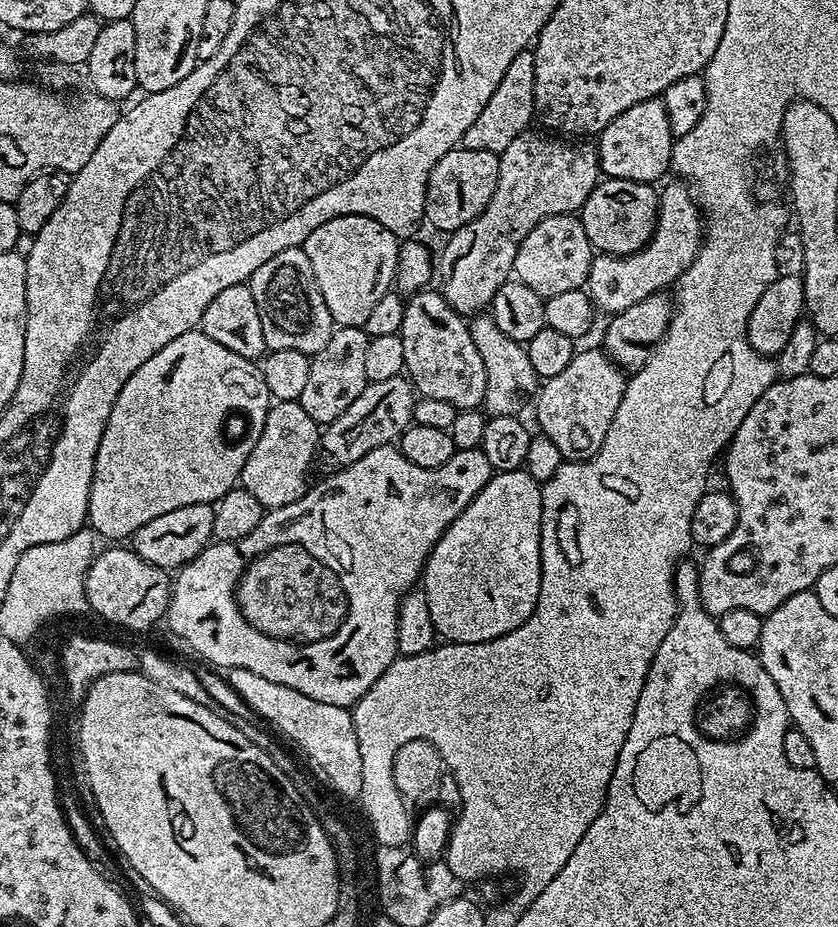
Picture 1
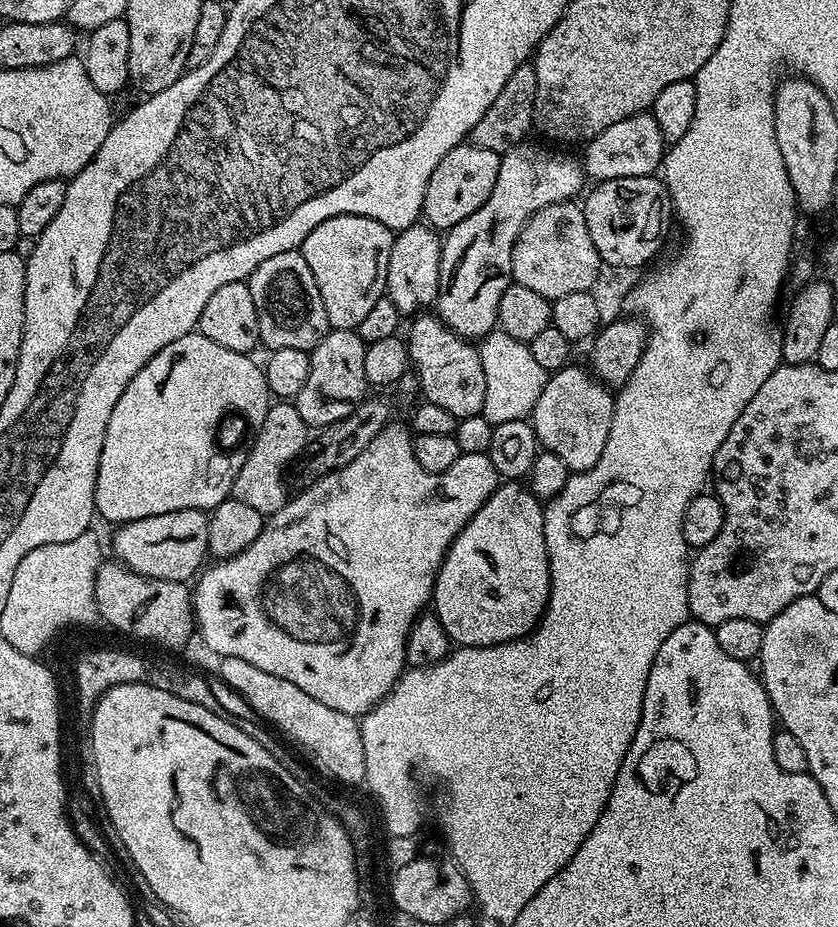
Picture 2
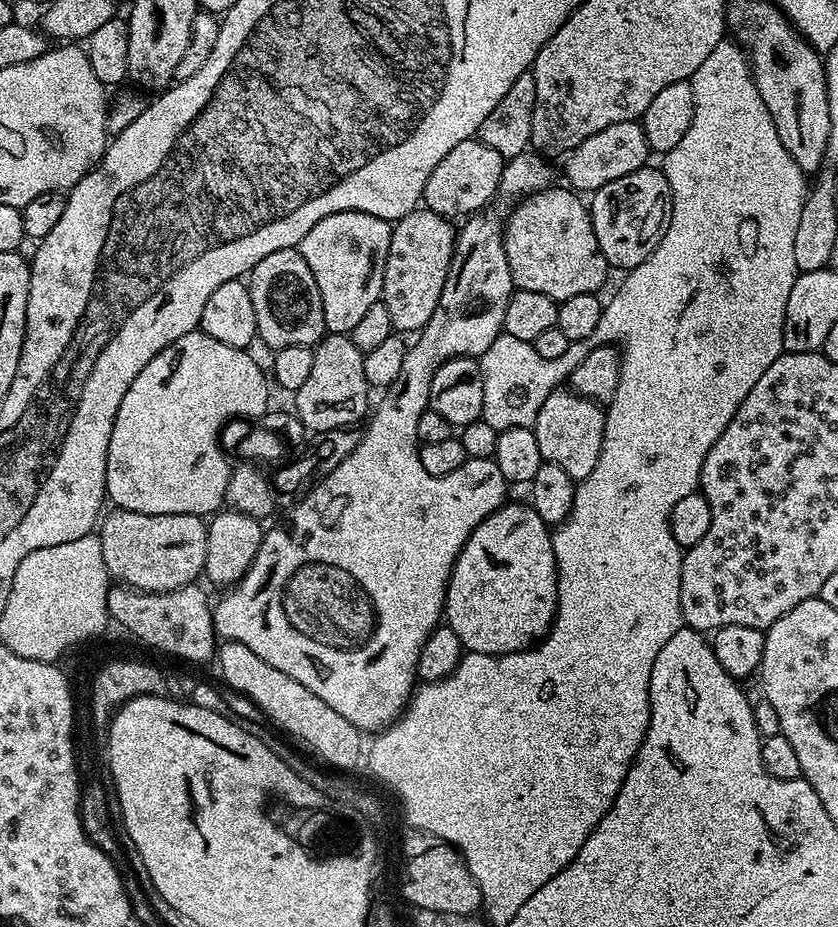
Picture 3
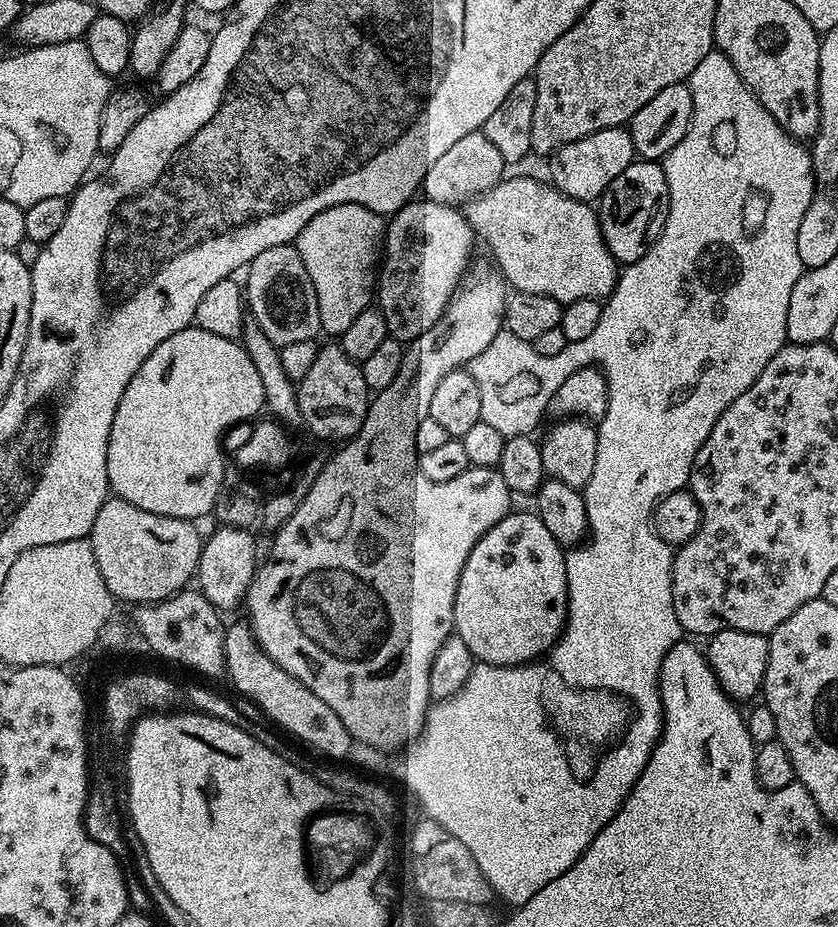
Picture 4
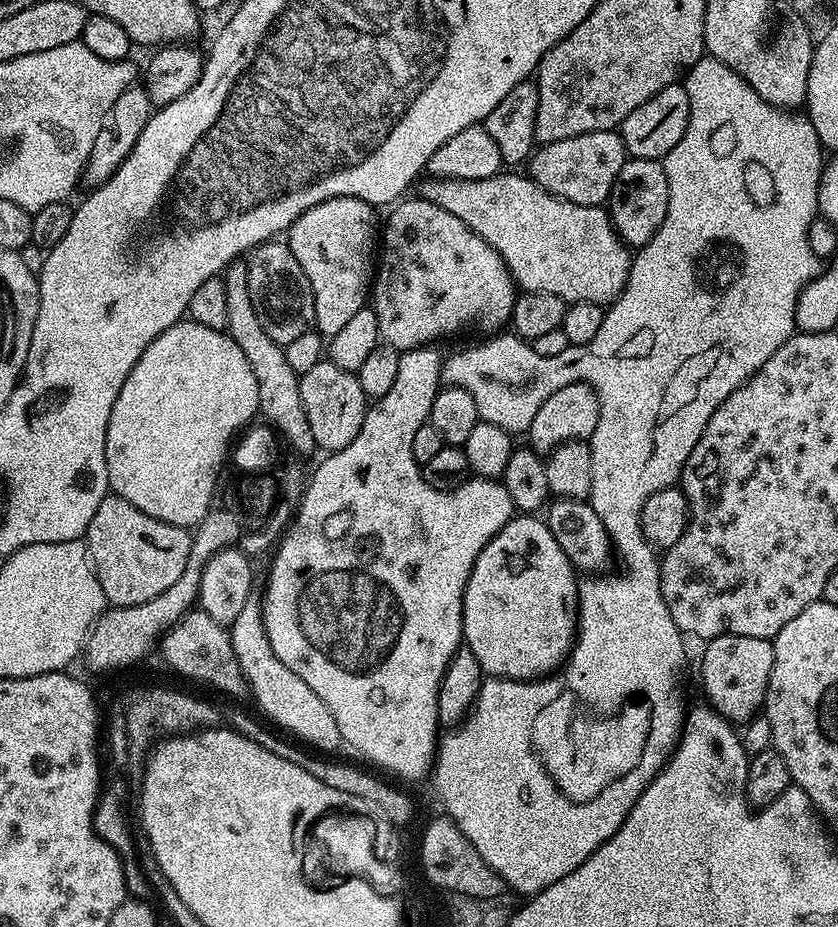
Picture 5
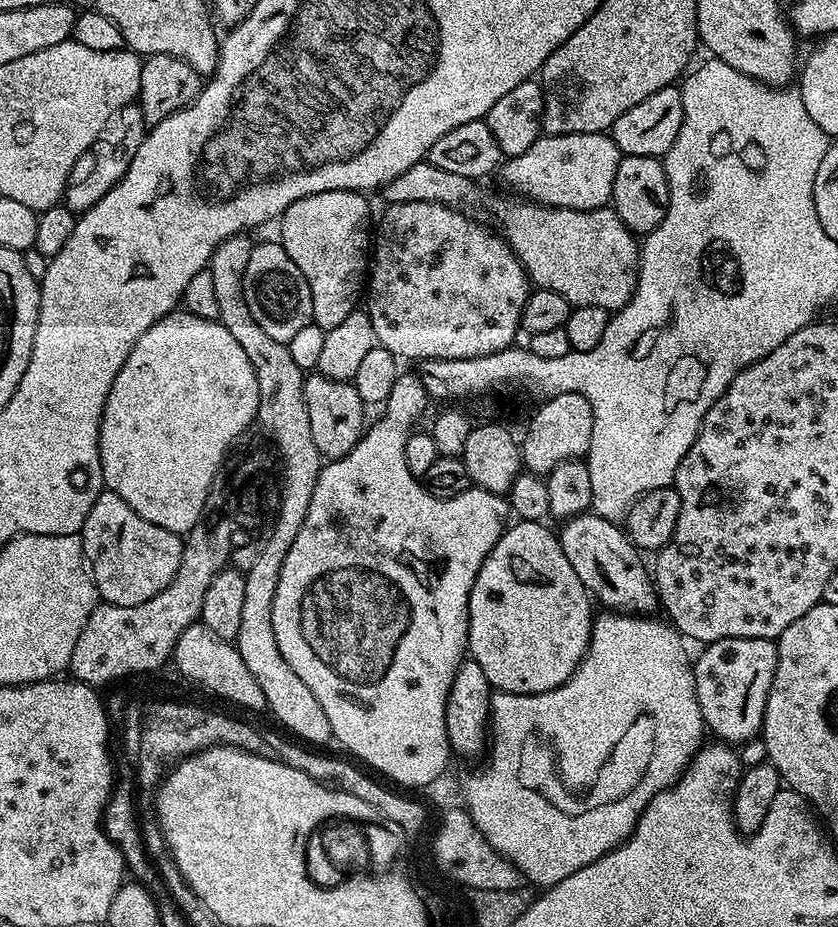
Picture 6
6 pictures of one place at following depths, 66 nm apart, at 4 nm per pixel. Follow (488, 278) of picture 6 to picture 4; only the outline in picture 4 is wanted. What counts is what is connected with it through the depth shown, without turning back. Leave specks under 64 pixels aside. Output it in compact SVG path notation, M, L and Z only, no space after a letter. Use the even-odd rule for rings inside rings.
M427 198L409 200L387 221L382 245L382 267L378 272L378 311L386 318L391 339L401 342L417 340L426 330L430 330L434 322L438 322L473 263L472 240L472 227L459 207L439 204Z

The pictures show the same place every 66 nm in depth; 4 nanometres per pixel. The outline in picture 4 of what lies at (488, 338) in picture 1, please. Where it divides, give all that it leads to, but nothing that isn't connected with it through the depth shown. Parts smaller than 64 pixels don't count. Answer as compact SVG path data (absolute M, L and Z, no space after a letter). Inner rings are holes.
M507 330L500 331L494 338L494 342L490 342L490 346L486 346L486 350L482 350L482 354L478 354L478 358L469 360L466 365L466 371L473 376L478 390L481 391L481 419L486 422L486 426L494 426L498 430L498 434L502 434L506 438L532 436L534 432L532 427L543 416L546 416L548 404L554 398L554 390L557 385L555 379L540 384L540 379L544 376L544 368L560 368L564 362L566 362L565 354L554 354L550 358L545 358L542 354L538 354L538 350L534 350L531 340L518 338Z

